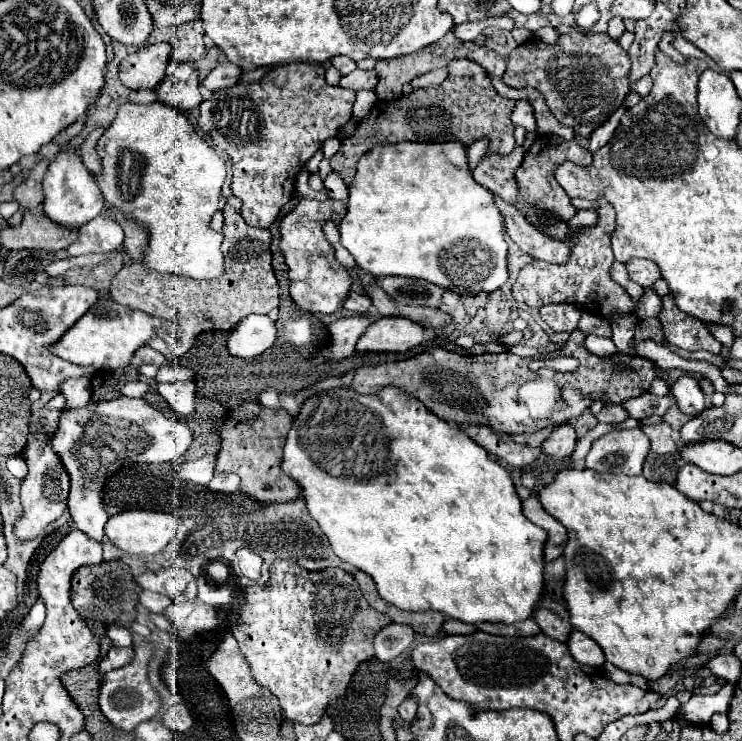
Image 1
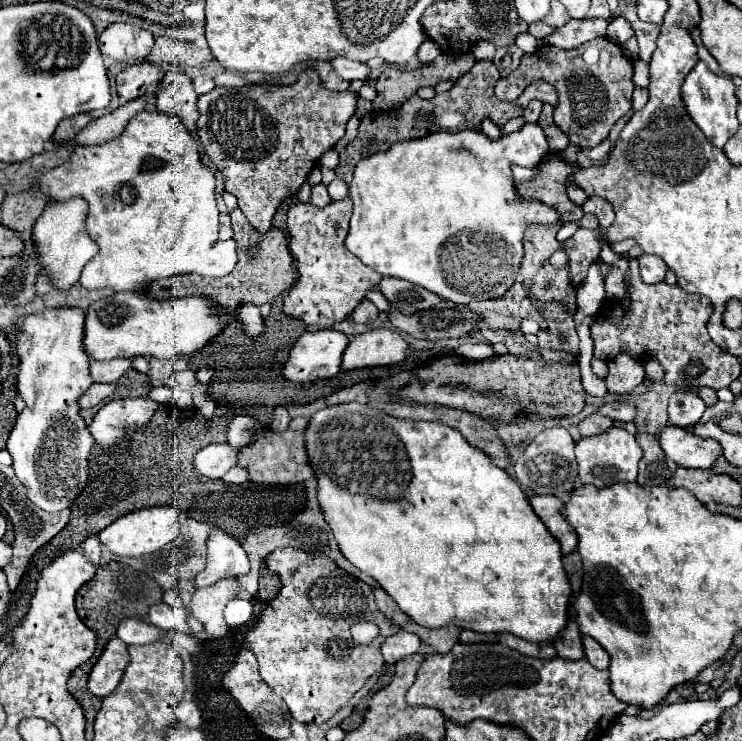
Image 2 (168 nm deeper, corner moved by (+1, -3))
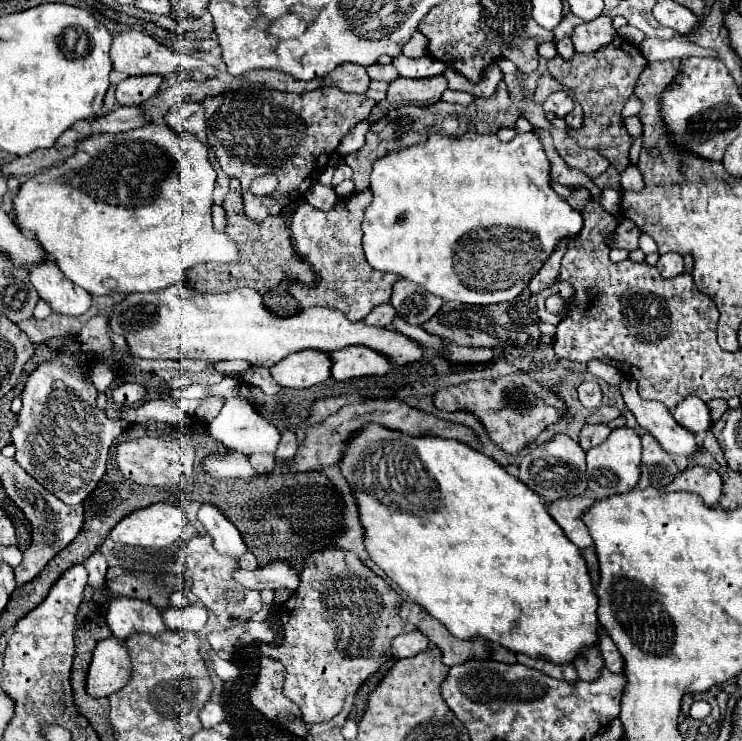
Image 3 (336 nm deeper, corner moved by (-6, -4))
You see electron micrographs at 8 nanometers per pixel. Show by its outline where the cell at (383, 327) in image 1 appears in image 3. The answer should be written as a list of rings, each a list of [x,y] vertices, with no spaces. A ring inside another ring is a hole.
[[[352,345],[332,351],[332,377],[346,381],[366,375],[386,375],[392,369],[392,359],[364,345]]]

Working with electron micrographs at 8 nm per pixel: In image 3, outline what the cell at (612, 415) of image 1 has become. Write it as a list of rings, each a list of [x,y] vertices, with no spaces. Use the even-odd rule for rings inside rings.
[[[584,425],[580,431],[580,447],[590,449],[594,445],[600,445],[608,435],[610,435],[608,425]]]

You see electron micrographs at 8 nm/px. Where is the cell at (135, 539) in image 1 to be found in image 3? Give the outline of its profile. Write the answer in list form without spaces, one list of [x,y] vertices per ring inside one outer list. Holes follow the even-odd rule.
[[[154,503],[124,517],[110,537],[124,545],[162,549],[180,541],[184,527],[186,519],[178,505]]]

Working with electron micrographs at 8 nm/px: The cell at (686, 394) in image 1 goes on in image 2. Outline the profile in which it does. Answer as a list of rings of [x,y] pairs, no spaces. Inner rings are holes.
[[[677,390],[669,398],[669,422],[685,430],[691,430],[703,416],[705,408],[705,402],[701,402],[697,394]]]

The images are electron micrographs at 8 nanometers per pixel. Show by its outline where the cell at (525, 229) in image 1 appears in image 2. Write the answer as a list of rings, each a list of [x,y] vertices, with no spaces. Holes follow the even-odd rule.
[[[579,228],[569,240],[563,242],[563,248],[569,256],[569,282],[577,288],[591,266],[591,262],[601,254],[601,246],[605,242],[605,234],[597,230]]]

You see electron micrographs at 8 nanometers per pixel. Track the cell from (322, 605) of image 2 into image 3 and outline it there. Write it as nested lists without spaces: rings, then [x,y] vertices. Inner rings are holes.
[[[324,549],[314,551],[304,559],[304,569],[300,573],[300,585],[296,593],[280,607],[282,641],[278,645],[258,643],[260,651],[284,665],[284,695],[294,701],[306,725],[326,723],[334,719],[344,705],[344,699],[360,689],[360,685],[376,673],[390,657],[390,641],[406,631],[416,631],[414,625],[400,619],[396,607],[400,595],[390,589],[390,585],[360,563],[356,555],[344,549]]]

